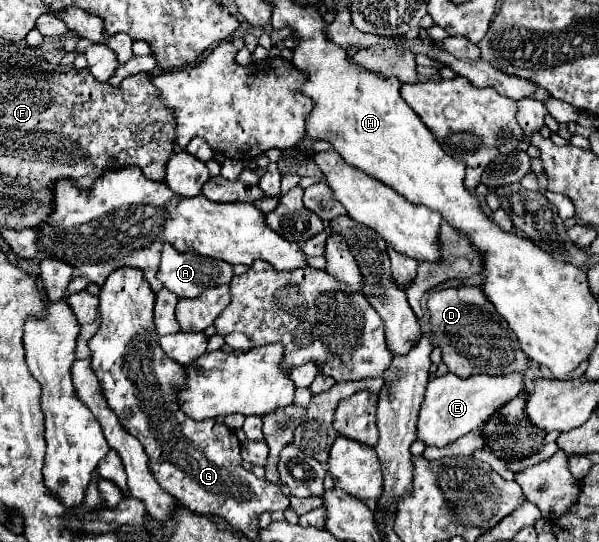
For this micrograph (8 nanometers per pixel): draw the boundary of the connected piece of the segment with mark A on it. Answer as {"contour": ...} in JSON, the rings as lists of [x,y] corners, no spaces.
{"contour":[[[165,243],[163,251],[161,251],[161,265],[159,265],[159,271],[157,271],[157,279],[163,283],[165,289],[173,291],[177,297],[193,299],[193,297],[201,295],[207,287],[231,283],[233,267],[225,261],[203,257],[203,255],[197,255],[197,253],[191,253],[191,251],[189,253],[179,253],[169,243]]]}

